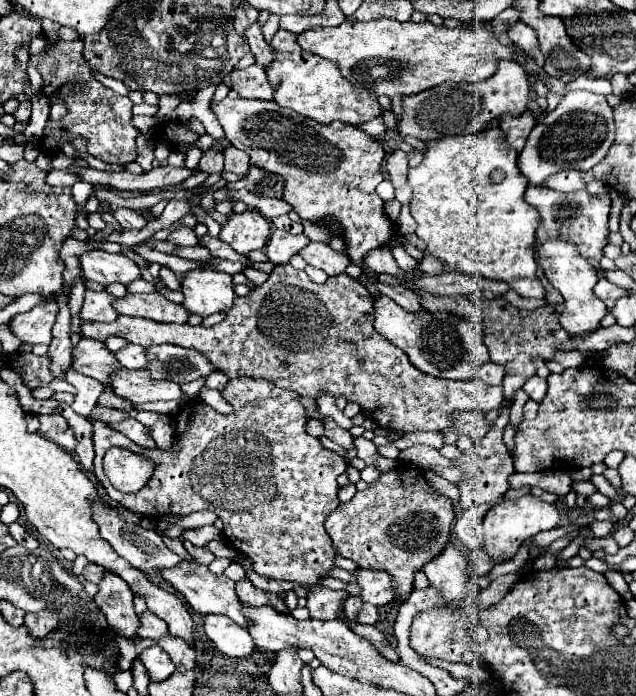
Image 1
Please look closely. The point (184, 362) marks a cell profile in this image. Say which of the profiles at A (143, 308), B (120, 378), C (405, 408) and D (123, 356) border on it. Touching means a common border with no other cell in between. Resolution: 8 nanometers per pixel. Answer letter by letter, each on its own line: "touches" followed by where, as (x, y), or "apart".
A: apart
B: touches (162, 379)
C: touches (189, 348)
D: touches (148, 357)

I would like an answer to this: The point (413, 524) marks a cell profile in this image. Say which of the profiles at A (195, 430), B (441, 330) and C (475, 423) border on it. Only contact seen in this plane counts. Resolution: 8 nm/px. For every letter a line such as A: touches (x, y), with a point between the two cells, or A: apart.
A: touches (329, 533)
B: apart
C: apart

